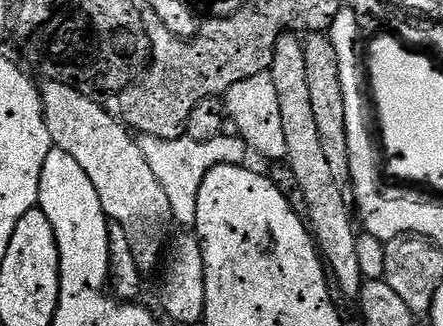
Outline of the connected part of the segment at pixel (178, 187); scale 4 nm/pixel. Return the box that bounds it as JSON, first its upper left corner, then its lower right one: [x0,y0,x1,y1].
[137,133,248,223]

